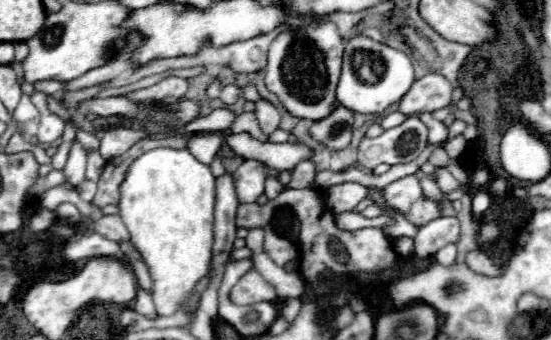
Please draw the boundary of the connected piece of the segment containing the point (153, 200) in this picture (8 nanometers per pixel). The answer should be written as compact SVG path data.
M155 148L133 160L119 194L119 216L149 266L157 314L171 316L211 268L215 176L185 148Z

